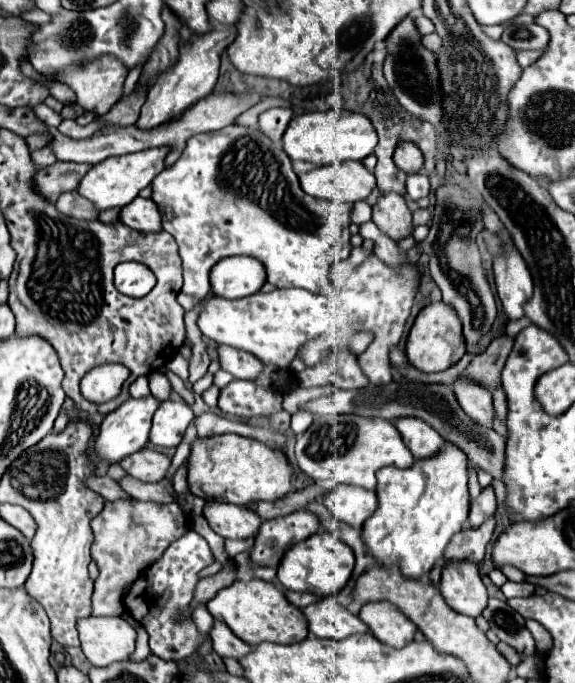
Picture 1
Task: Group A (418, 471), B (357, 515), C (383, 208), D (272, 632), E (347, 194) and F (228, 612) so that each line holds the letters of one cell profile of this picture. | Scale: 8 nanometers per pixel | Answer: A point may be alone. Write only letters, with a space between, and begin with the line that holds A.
A
B
C
D F
E

